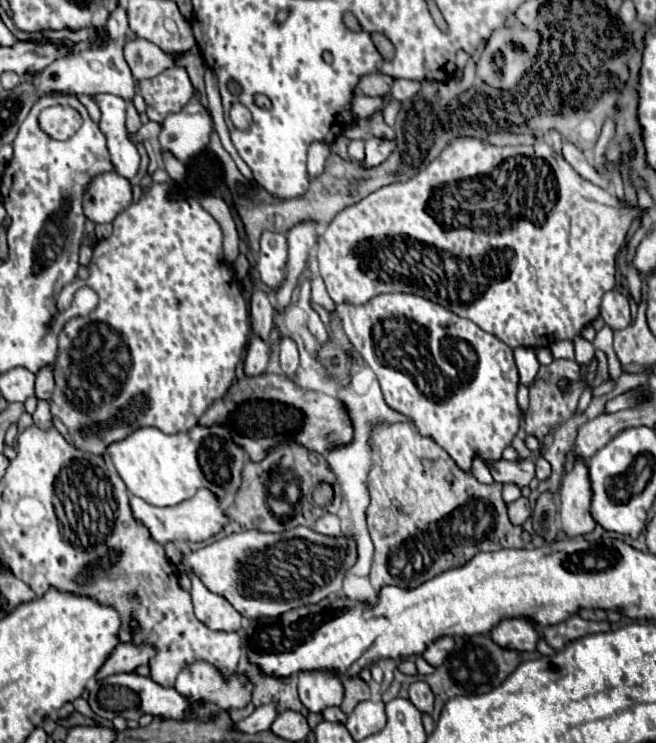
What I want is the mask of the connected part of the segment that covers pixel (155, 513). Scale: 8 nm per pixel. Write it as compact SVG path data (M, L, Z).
M204 488L198 490L196 496L192 496L190 500L184 500L182 504L168 506L168 508L156 508L156 506L146 504L138 496L132 496L130 498L130 508L132 508L134 520L138 524L142 524L150 532L150 538L158 544L168 544L168 542L174 542L174 540L176 542L180 542L180 540L202 542L202 540L214 536L226 524L226 516L220 508L220 502L214 500L214 494L206 492Z

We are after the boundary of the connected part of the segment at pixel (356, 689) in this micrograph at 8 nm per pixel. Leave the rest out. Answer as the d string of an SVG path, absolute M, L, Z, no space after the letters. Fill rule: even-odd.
M354 678L354 680L344 680L342 682L344 686L344 702L342 702L342 712L344 714L350 714L358 702L364 702L364 700L370 700L370 690L368 690L368 684L362 680L362 678Z

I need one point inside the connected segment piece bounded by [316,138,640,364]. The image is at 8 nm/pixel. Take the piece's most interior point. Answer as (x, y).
(544, 245)

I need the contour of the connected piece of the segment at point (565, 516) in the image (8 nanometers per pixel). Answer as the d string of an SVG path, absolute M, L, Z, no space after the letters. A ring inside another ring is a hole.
M582 462L566 472L560 488L560 502L562 530L568 538L586 536L594 530L596 522L590 516L590 480Z

